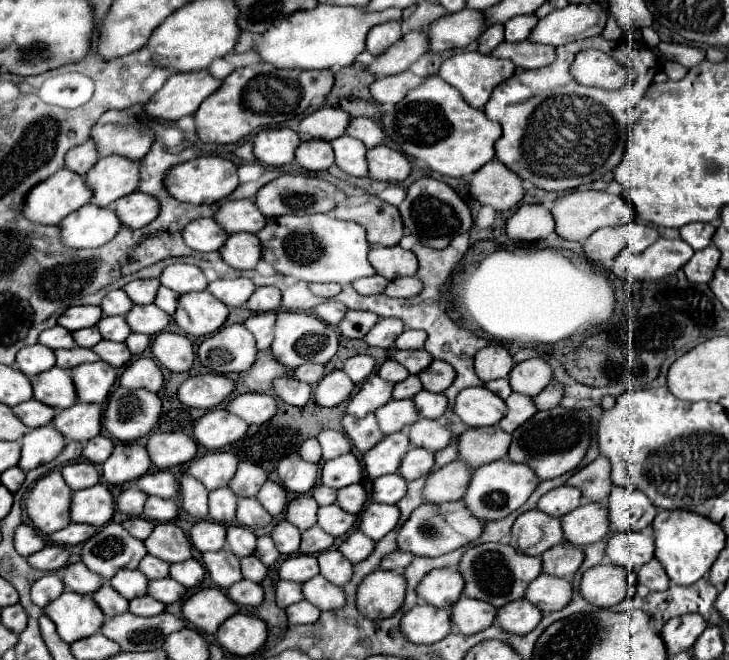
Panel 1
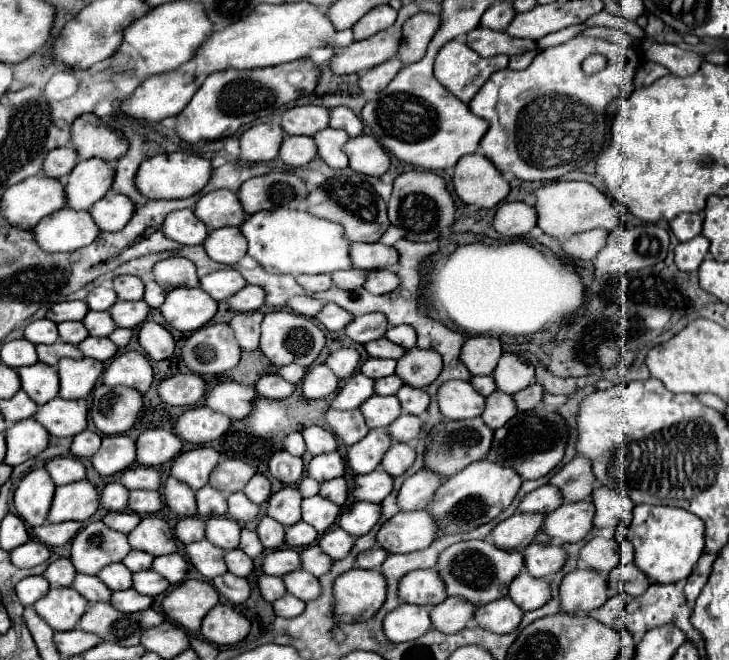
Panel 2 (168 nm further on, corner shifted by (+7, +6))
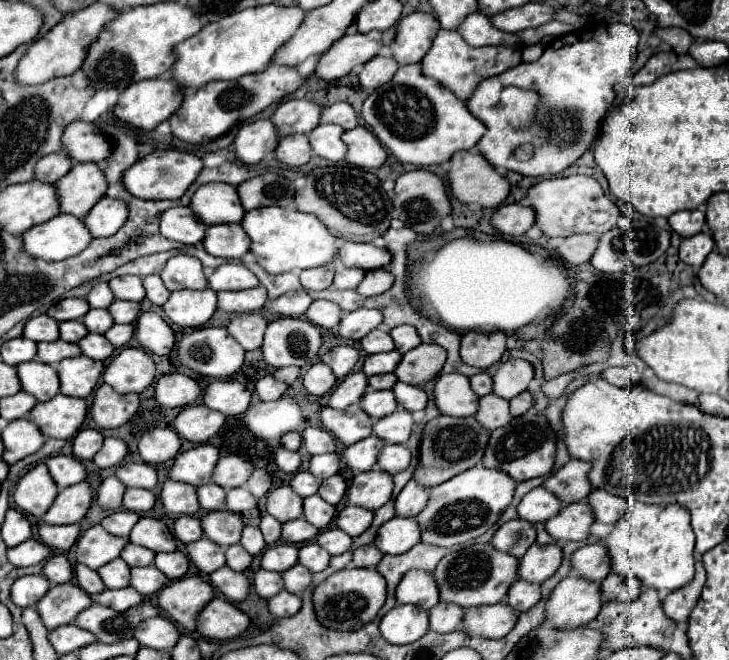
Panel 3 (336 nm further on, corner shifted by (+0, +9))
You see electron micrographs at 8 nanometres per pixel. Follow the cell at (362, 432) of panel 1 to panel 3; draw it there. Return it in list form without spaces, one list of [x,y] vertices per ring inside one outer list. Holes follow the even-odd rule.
[[[351,404],[345,410],[325,406],[321,408],[321,422],[345,446],[351,446],[373,432],[373,420],[363,412],[361,404]]]

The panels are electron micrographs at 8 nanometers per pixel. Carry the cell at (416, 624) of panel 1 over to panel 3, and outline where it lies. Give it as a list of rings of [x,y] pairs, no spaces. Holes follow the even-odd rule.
[[[399,604],[381,620],[381,634],[391,644],[411,644],[429,630],[429,614],[419,606]]]

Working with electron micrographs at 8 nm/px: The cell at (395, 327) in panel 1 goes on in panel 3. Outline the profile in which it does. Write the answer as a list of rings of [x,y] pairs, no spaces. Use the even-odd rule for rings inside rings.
[[[359,308],[355,312],[349,312],[343,316],[339,322],[339,334],[343,338],[351,340],[361,340],[365,338],[371,330],[375,330],[383,322],[383,314],[379,310],[367,310]]]

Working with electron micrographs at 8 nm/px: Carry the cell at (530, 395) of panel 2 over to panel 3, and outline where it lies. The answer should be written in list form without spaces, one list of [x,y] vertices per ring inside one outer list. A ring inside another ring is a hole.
[[[527,390],[521,392],[519,396],[511,398],[511,414],[513,414],[513,416],[521,416],[521,414],[525,414],[531,406],[533,406],[533,394],[527,392]]]

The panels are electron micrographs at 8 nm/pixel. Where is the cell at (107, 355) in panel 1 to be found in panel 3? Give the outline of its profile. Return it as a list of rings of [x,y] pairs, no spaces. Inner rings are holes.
[[[87,334],[79,340],[79,346],[83,354],[93,360],[107,360],[115,352],[115,346],[103,334]]]

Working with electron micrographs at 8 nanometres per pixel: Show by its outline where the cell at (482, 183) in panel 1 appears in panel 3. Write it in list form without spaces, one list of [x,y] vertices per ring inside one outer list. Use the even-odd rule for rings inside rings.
[[[461,150],[451,158],[451,192],[457,200],[477,202],[485,208],[497,208],[509,194],[509,180],[501,176],[479,152]]]

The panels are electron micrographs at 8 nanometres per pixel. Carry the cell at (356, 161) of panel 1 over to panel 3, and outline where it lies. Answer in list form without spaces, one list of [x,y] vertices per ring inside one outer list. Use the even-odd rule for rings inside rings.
[[[319,124],[307,136],[309,136],[311,148],[315,150],[317,156],[327,158],[331,162],[341,162],[341,160],[345,160],[345,154],[347,154],[347,146],[341,140],[343,132],[345,130],[337,124]]]

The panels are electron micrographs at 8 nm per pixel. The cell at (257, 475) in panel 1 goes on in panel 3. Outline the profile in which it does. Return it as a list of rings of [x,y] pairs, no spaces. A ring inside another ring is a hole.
[[[223,456],[219,458],[215,472],[213,472],[213,482],[223,486],[223,488],[237,488],[243,486],[249,476],[253,474],[255,466],[239,456]]]

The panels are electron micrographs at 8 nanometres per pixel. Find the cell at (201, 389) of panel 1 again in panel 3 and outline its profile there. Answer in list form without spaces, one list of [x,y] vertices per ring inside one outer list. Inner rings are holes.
[[[165,374],[155,384],[155,398],[165,408],[183,408],[193,404],[201,396],[197,380],[187,374]]]

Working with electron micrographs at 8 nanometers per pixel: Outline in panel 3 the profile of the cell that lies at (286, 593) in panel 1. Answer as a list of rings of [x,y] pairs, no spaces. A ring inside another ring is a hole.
[[[259,570],[253,578],[253,586],[255,586],[255,592],[259,596],[267,594],[267,596],[261,596],[261,598],[271,598],[273,594],[279,594],[285,588],[281,574],[279,572],[269,572],[269,570]]]

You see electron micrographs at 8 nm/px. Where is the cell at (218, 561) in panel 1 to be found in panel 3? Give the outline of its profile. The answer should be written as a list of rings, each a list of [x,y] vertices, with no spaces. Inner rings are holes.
[[[201,538],[197,542],[187,544],[187,552],[203,574],[211,574],[225,566],[225,548],[211,542],[209,538]]]

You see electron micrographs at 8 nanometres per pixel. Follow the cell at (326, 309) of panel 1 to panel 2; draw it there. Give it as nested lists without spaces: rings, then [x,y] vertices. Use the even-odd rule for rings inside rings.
[[[296,295],[296,297],[292,297],[292,299],[288,299],[288,309],[292,311],[292,313],[300,313],[300,315],[304,315],[304,317],[314,317],[320,309],[322,309],[322,301],[318,301],[318,299],[314,299],[314,297],[308,297],[308,295]]]

